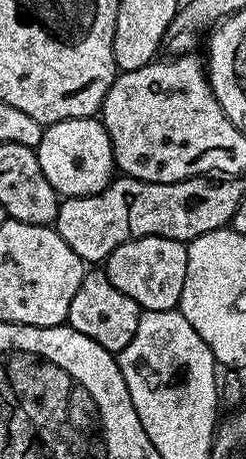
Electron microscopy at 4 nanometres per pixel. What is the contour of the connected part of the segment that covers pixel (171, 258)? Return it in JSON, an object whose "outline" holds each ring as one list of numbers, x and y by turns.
{"outline":[[140,238,119,244,103,263,105,275,123,292,131,296,142,311,171,310,180,303,183,280,187,280,187,246,166,238]]}

